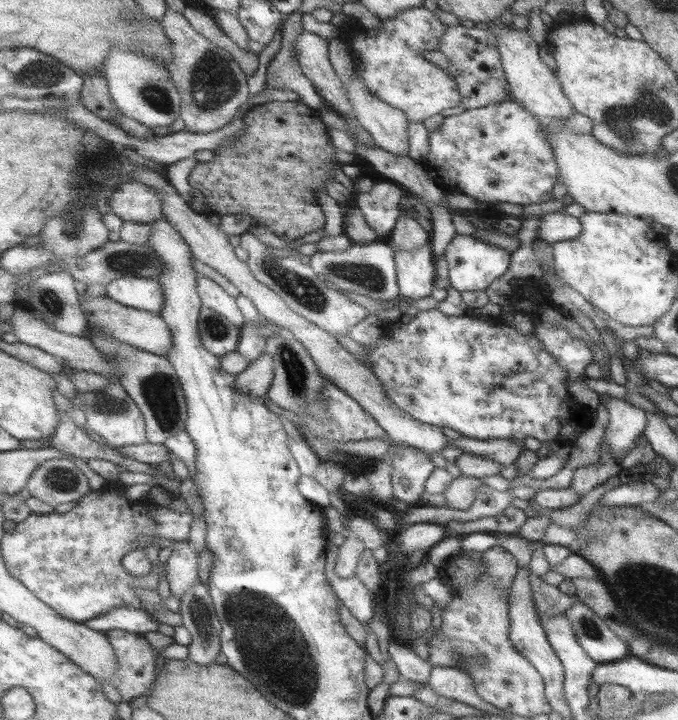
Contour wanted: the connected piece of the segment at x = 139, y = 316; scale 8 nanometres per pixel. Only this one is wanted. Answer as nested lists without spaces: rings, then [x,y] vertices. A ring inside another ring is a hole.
[[[109,294],[94,298],[85,296],[81,298],[81,304],[83,312],[88,316],[90,322],[99,324],[113,338],[123,340],[131,346],[137,346],[137,348],[153,352],[153,354],[159,356],[169,356],[169,351],[173,347],[173,332],[171,332],[167,320],[160,313],[131,308],[117,300],[113,300]]]

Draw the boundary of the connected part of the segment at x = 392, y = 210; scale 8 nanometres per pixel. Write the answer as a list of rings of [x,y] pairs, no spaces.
[[[391,180],[373,184],[368,192],[354,194],[367,223],[379,233],[378,240],[387,240],[392,236],[401,216],[399,204],[403,196],[408,196],[408,190]]]

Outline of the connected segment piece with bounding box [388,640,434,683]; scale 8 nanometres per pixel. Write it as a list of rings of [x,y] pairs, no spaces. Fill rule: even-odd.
[[[391,640],[388,644],[391,659],[397,663],[404,680],[427,683],[434,669],[431,661],[417,656],[410,646],[403,646]]]

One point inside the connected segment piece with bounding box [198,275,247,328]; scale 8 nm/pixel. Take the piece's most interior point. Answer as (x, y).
(213, 296)

